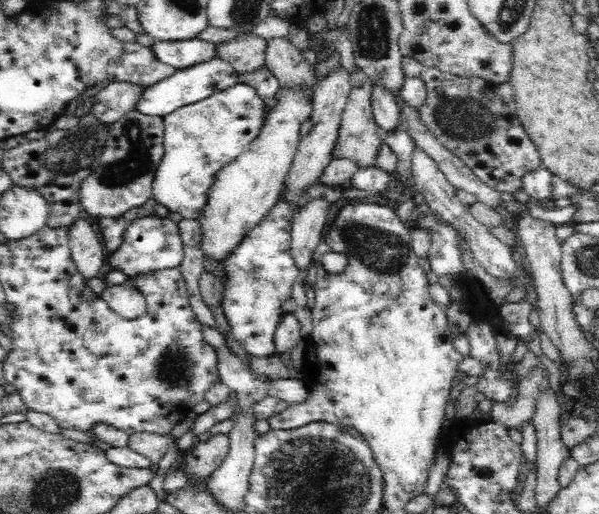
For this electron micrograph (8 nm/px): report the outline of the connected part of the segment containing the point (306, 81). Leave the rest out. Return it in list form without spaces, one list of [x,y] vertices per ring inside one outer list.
[[[287,38],[269,39],[265,49],[266,67],[277,77],[281,86],[305,86],[313,93],[312,87],[319,80],[315,77],[315,67],[305,61],[303,54]]]

